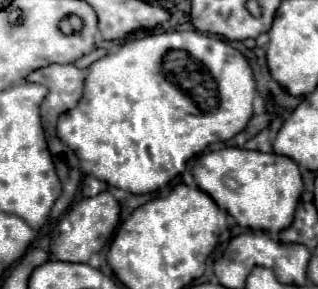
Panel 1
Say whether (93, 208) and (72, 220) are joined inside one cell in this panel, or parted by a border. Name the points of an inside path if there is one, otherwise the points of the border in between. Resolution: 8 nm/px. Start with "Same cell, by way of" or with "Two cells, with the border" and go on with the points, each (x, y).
Same cell, by way of (76, 211)

